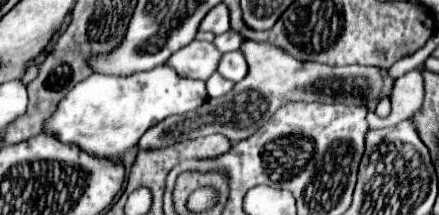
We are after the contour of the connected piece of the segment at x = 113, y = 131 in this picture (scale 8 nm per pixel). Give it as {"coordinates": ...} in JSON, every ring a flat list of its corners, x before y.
{"coordinates":[[158,65,150,71,140,71,128,77,116,77,116,75,90,75,88,79,80,81,58,105,58,111,46,121,48,133,56,135,62,143,76,143,88,153,94,153,98,157,110,157,118,159,126,149,134,147,138,139,144,135,144,131,158,121,170,117,170,115,182,115,188,111,198,109,202,103,206,103,206,81,198,79,182,79,172,67]]}

